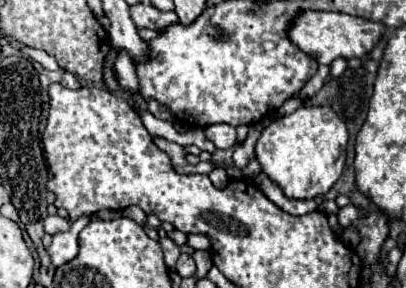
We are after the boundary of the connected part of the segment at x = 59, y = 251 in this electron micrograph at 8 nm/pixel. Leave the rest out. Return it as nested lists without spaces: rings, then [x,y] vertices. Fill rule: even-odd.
[[[83,217],[83,219],[75,221],[69,231],[53,235],[53,243],[51,243],[51,247],[47,249],[47,253],[49,253],[49,257],[51,257],[51,261],[53,261],[55,267],[61,267],[61,265],[69,263],[71,259],[75,259],[77,249],[79,249],[77,239],[79,239],[81,229],[83,229],[87,223],[89,223],[89,219]]]

